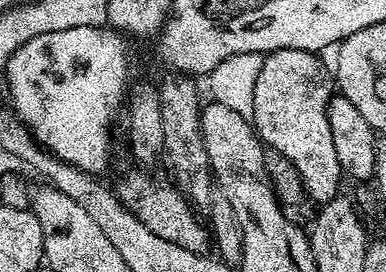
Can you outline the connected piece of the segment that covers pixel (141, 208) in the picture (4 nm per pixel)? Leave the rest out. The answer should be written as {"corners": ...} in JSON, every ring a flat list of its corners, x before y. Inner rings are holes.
{"corners":[[134,172,119,182,116,195,125,207,140,218,140,222,144,222,144,226,148,226,148,230,152,230,152,234,176,246,184,246,184,250,205,253,212,244,211,229,203,221,203,225,198,221,199,213,186,199,182,189,169,179,166,180,153,180,150,176,141,176,140,173]]}

